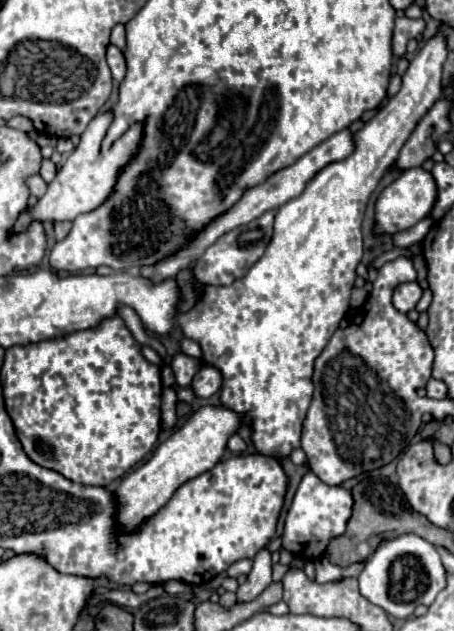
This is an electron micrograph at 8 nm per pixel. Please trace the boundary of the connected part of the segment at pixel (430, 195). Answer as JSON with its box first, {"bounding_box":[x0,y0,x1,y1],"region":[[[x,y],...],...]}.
{"bounding_box":[373,167,437,235],"region":[[[413,167],[403,171],[395,181],[391,181],[375,199],[375,227],[373,231],[377,235],[393,235],[397,231],[411,229],[415,223],[425,219],[437,197],[437,185],[433,181],[433,175],[421,167]]]}

